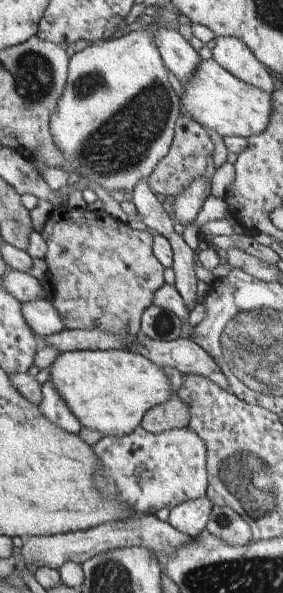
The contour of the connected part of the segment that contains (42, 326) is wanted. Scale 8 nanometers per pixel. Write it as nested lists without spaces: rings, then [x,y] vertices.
[[[39,298],[33,302],[25,302],[23,310],[24,320],[28,321],[33,332],[41,338],[53,336],[65,329],[64,320],[51,300]]]

